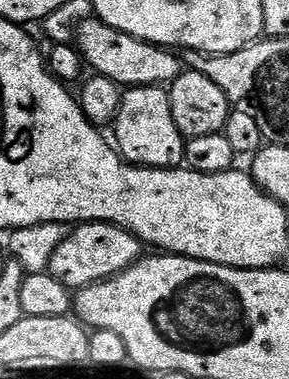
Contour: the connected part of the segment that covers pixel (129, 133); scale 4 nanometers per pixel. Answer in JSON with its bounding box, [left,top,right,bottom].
[113,85,185,167]

